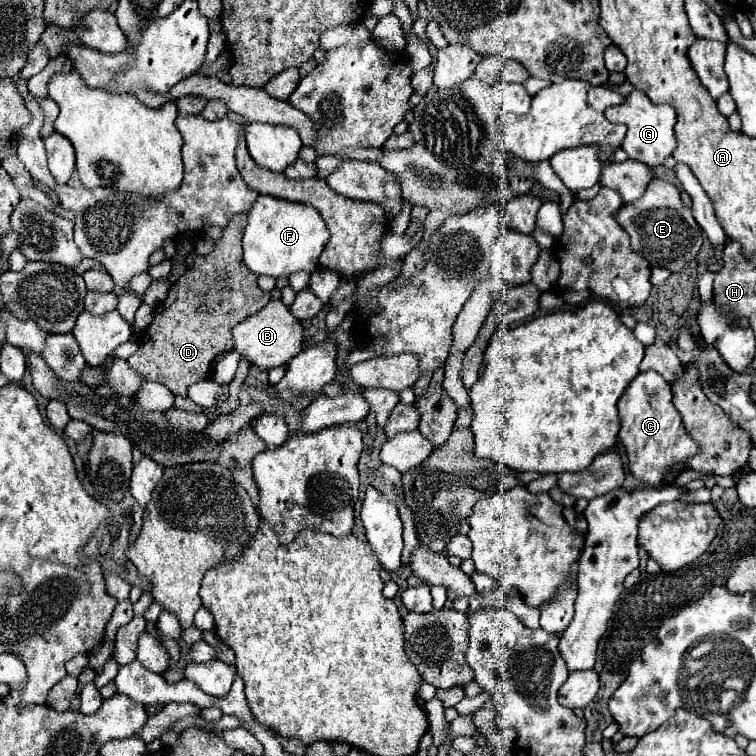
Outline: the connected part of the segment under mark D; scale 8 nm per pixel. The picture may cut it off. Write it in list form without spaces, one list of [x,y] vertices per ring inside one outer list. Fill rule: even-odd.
[[[246,213],[232,217],[228,227],[224,229],[222,239],[216,243],[216,249],[206,257],[196,257],[194,267],[176,281],[168,297],[154,309],[154,321],[144,330],[143,338],[146,340],[140,343],[140,349],[127,360],[128,365],[146,380],[165,384],[172,391],[172,395],[187,397],[190,385],[204,381],[210,373],[216,355],[234,349],[232,329],[240,321],[248,319],[252,313],[264,309],[264,305],[268,305],[270,301],[270,293],[260,291],[260,287],[256,285],[258,277],[242,265],[244,225],[246,225]]]

